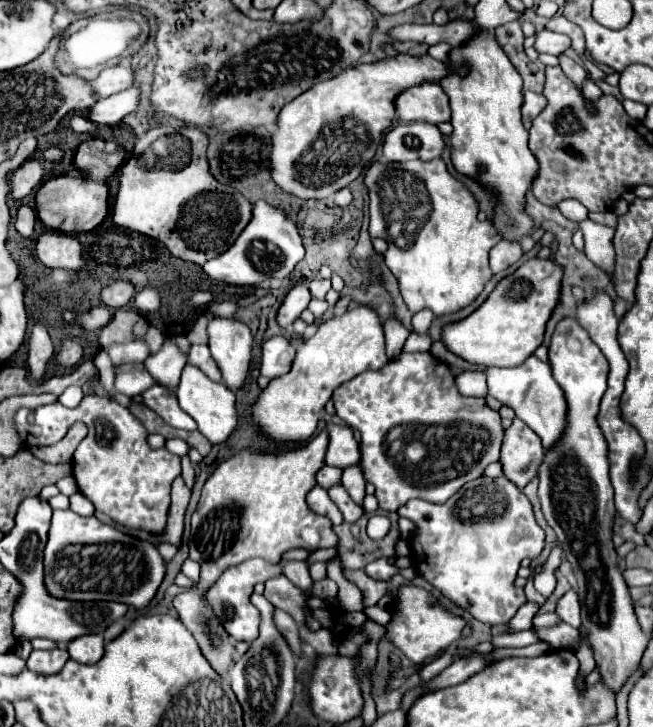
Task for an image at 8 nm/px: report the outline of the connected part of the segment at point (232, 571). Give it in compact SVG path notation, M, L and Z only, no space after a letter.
M247 560L239 566L231 566L229 570L225 570L221 574L221 578L211 586L211 590L207 592L207 600L213 606L217 618L221 620L221 624L225 626L225 630L235 638L235 640L245 640L245 642L253 642L259 634L259 610L249 602L249 596L253 592L253 586L257 582L265 582L271 576L279 576L281 574L281 566L279 564L269 564L265 560Z

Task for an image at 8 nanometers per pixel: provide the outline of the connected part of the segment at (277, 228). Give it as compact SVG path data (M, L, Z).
M257 202L253 206L251 222L235 240L235 244L221 256L205 262L201 268L211 280L225 282L231 286L255 286L263 280L279 280L289 276L295 264L303 258L303 254L305 248L301 244L297 226L281 210L269 206L267 202Z

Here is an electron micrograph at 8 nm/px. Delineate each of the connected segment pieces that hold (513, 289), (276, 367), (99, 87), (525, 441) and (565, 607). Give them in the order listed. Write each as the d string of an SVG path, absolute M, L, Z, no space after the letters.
M527 260L525 264L521 264L513 274L505 276L495 290L487 296L487 300L467 318L445 324L441 330L441 340L445 344L445 348L449 352L453 352L455 356L459 356L461 360L473 364L473 366L483 366L483 368L507 368L507 366L517 366L523 362L523 358L531 356L535 352L535 348L543 342L543 332L545 332L545 324L559 300L559 284L561 284L561 268L551 262L551 260Z
M271 336L263 342L261 354L261 374L267 378L277 378L291 370L295 358L295 348L285 336Z
M117 64L101 70L101 74L91 82L91 88L95 90L97 98L105 98L129 88L131 84L133 84L133 68Z
M515 418L511 428L505 430L499 460L503 464L503 474L519 488L525 488L543 462L543 444L525 422Z
M569 590L559 602L557 602L557 616L567 622L573 628L581 626L581 616L579 616L579 600L573 590Z

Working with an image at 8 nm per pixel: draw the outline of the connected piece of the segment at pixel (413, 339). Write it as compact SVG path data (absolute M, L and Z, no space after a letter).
M411 332L409 338L407 338L407 342L405 342L405 348L403 350L405 352L429 352L431 350L431 344L433 344L431 336Z

